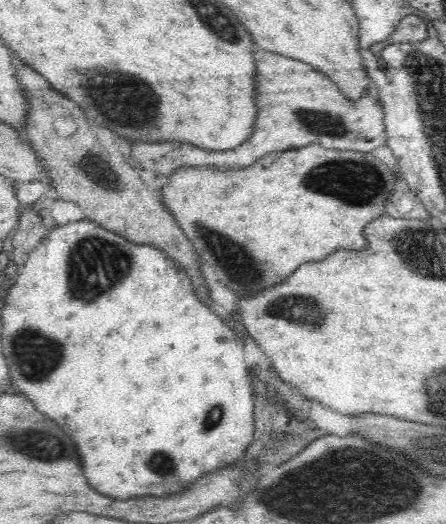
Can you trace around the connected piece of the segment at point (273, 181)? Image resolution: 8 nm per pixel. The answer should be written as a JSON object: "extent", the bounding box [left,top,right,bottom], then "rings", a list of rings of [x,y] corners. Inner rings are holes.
{"extent":[160,144,395,296],"rings":[[[308,144],[307,146],[285,151],[269,152],[267,156],[263,156],[249,168],[235,169],[235,168],[213,168],[203,166],[187,166],[187,168],[179,168],[175,170],[175,174],[169,178],[169,184],[163,186],[160,191],[160,196],[166,209],[174,216],[175,221],[179,223],[179,227],[183,228],[183,232],[193,240],[195,248],[199,250],[201,258],[215,268],[217,278],[223,284],[239,296],[251,296],[257,292],[263,292],[267,288],[273,288],[277,284],[281,284],[283,280],[287,280],[301,264],[307,262],[319,262],[321,258],[327,258],[329,254],[337,252],[337,250],[363,250],[367,248],[367,239],[363,235],[365,226],[386,214],[385,208],[391,192],[395,190],[395,171],[390,166],[377,159],[370,152],[355,152],[353,150],[341,150],[333,148],[323,148],[319,144]]]}

